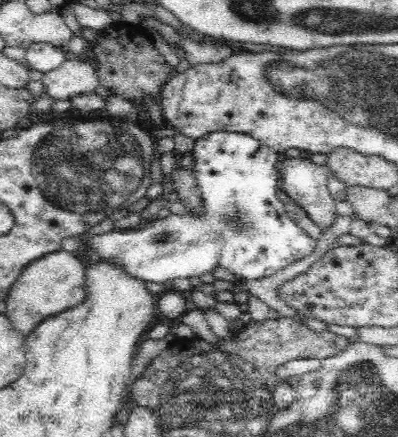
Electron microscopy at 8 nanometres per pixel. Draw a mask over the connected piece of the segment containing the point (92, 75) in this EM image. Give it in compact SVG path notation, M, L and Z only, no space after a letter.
M81 57L65 60L58 69L44 73L42 85L50 99L68 101L79 95L95 93L99 81L94 64Z

